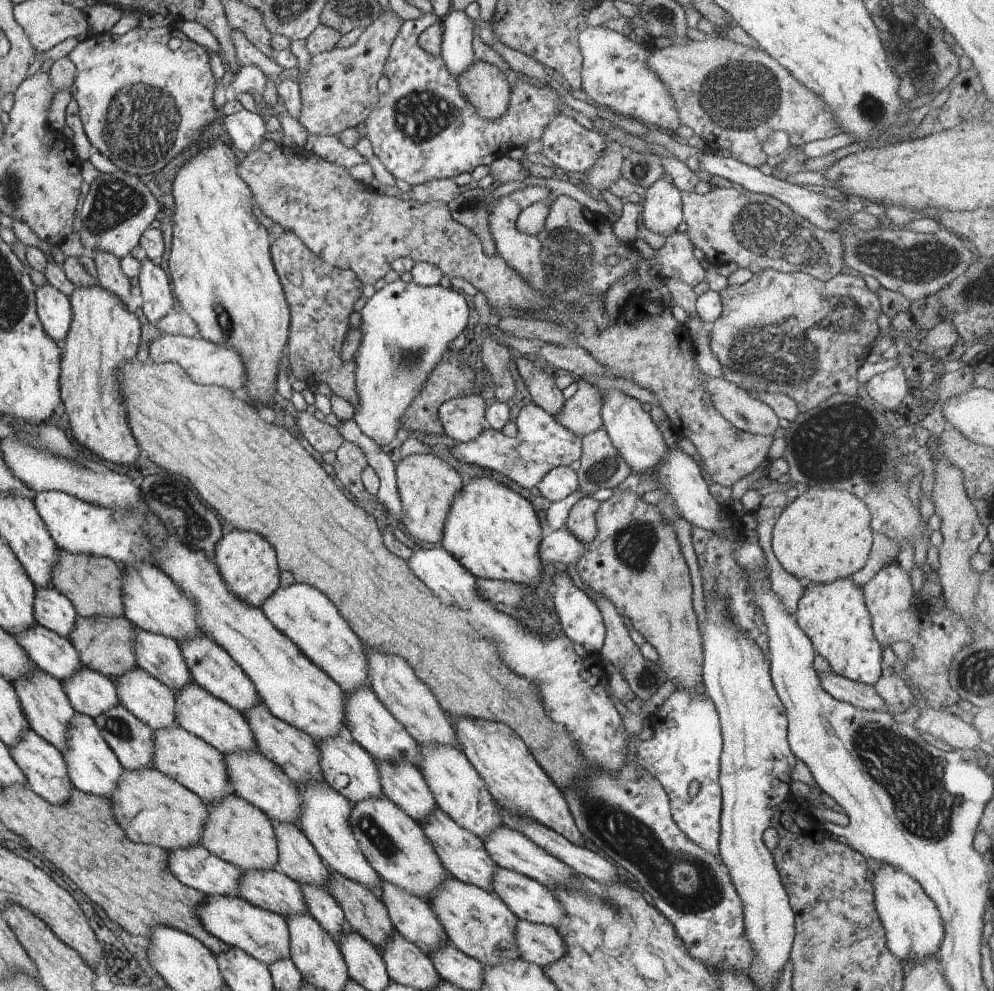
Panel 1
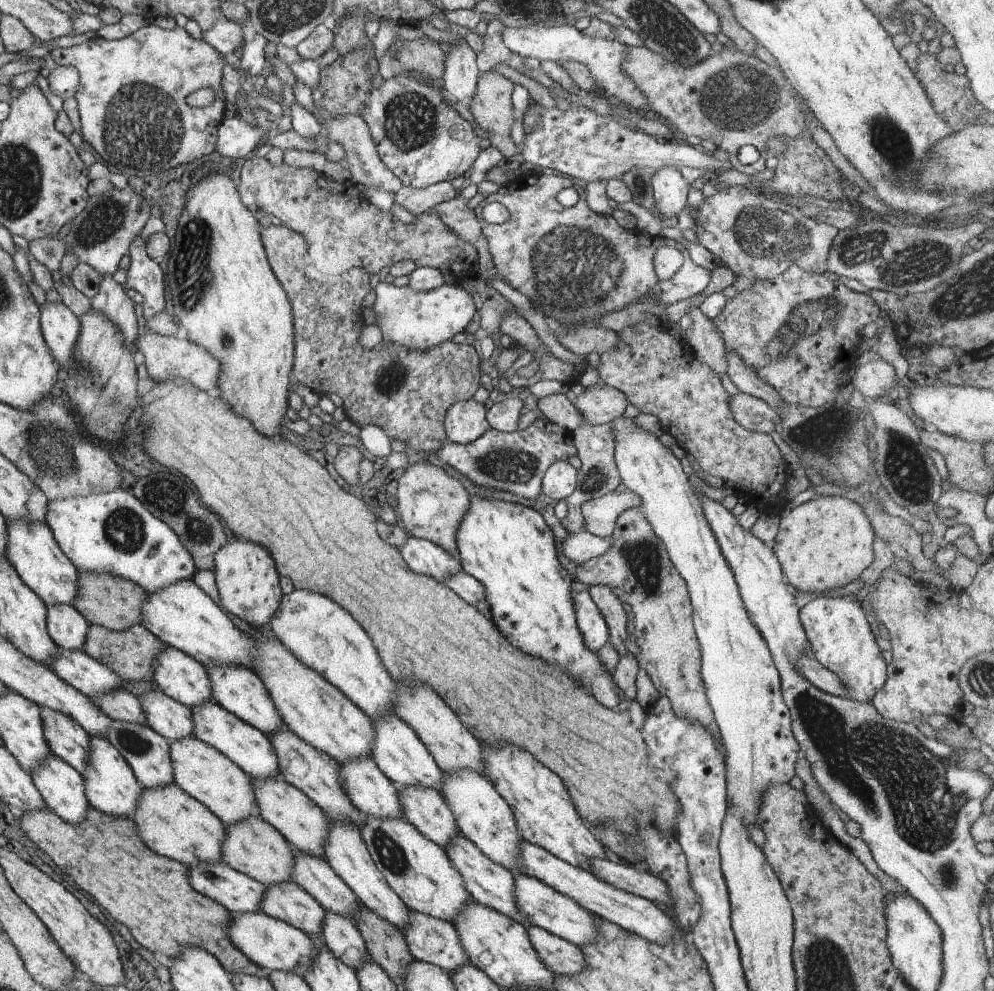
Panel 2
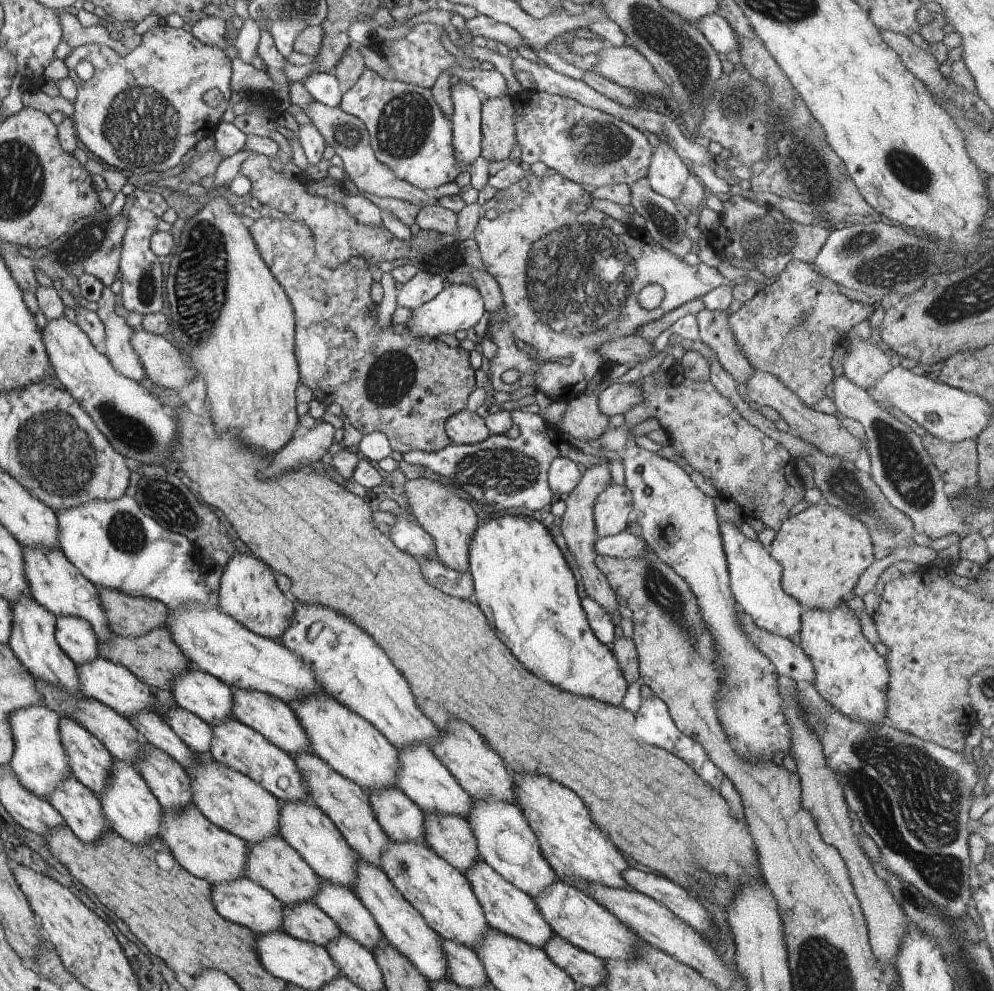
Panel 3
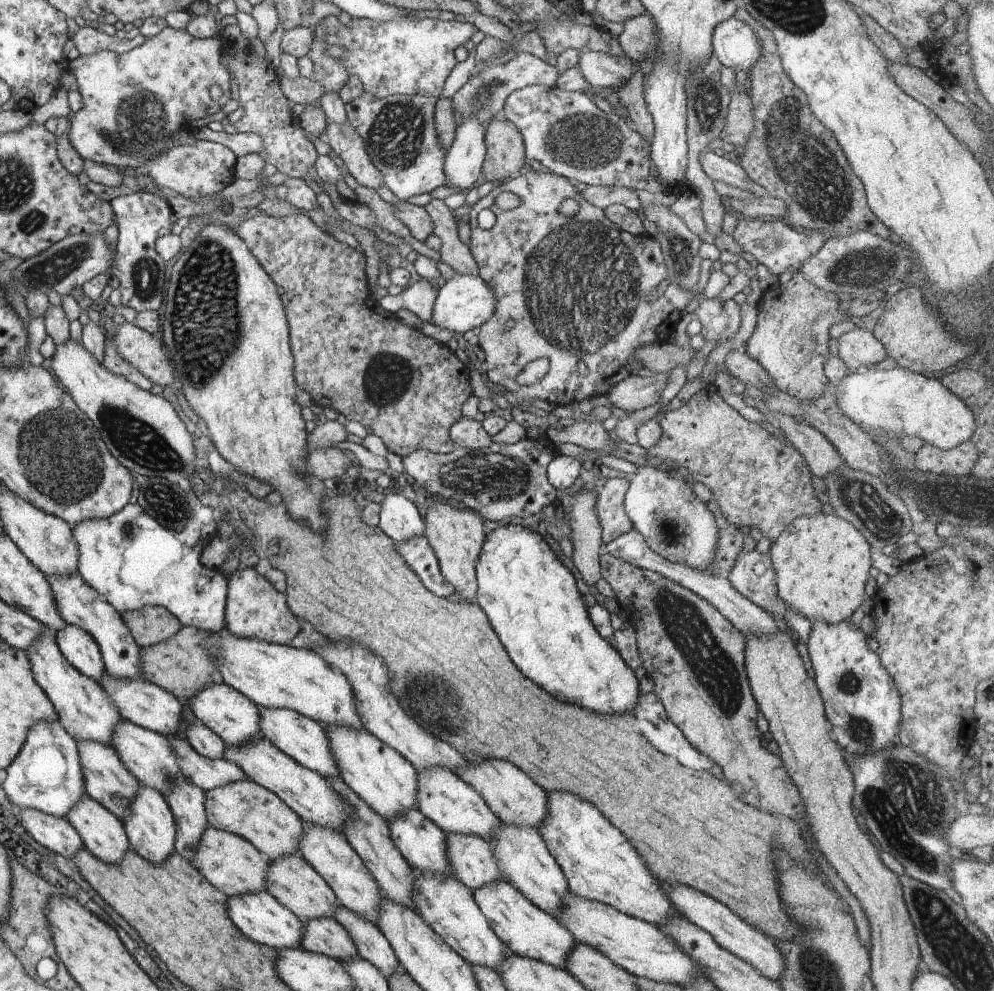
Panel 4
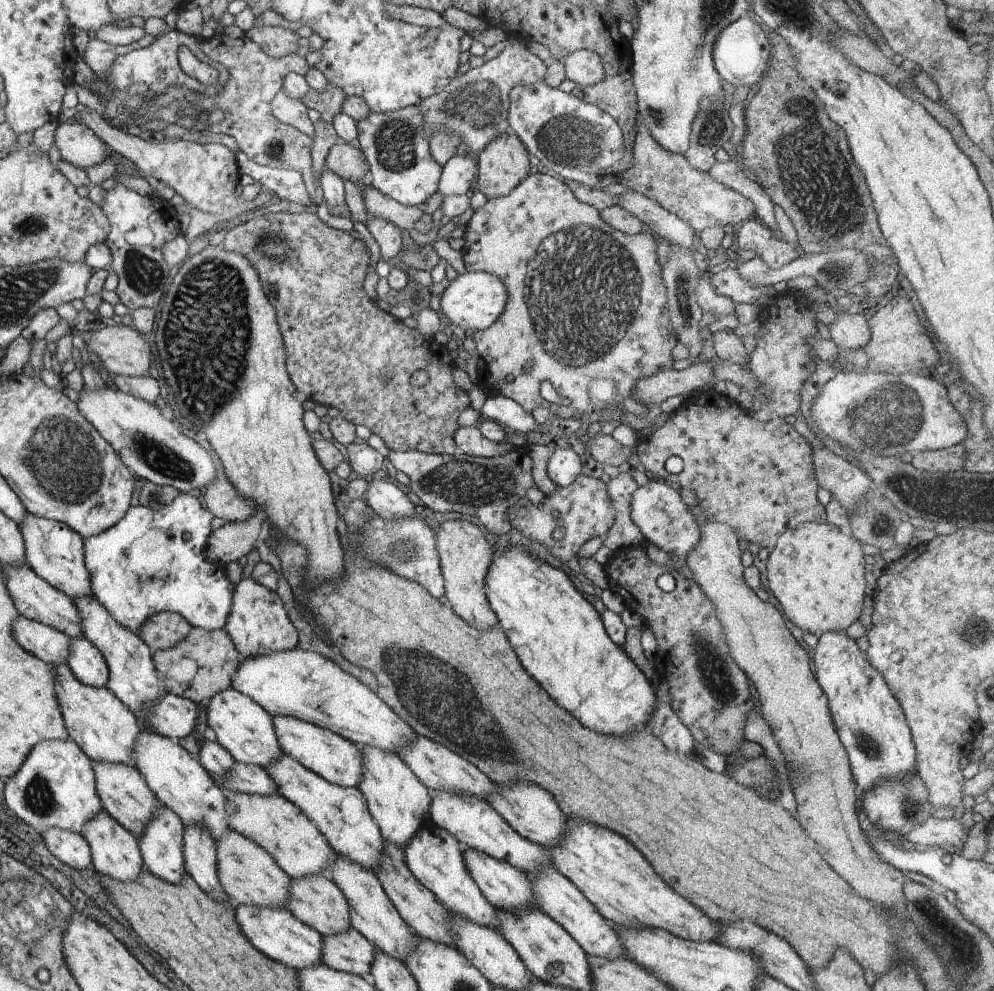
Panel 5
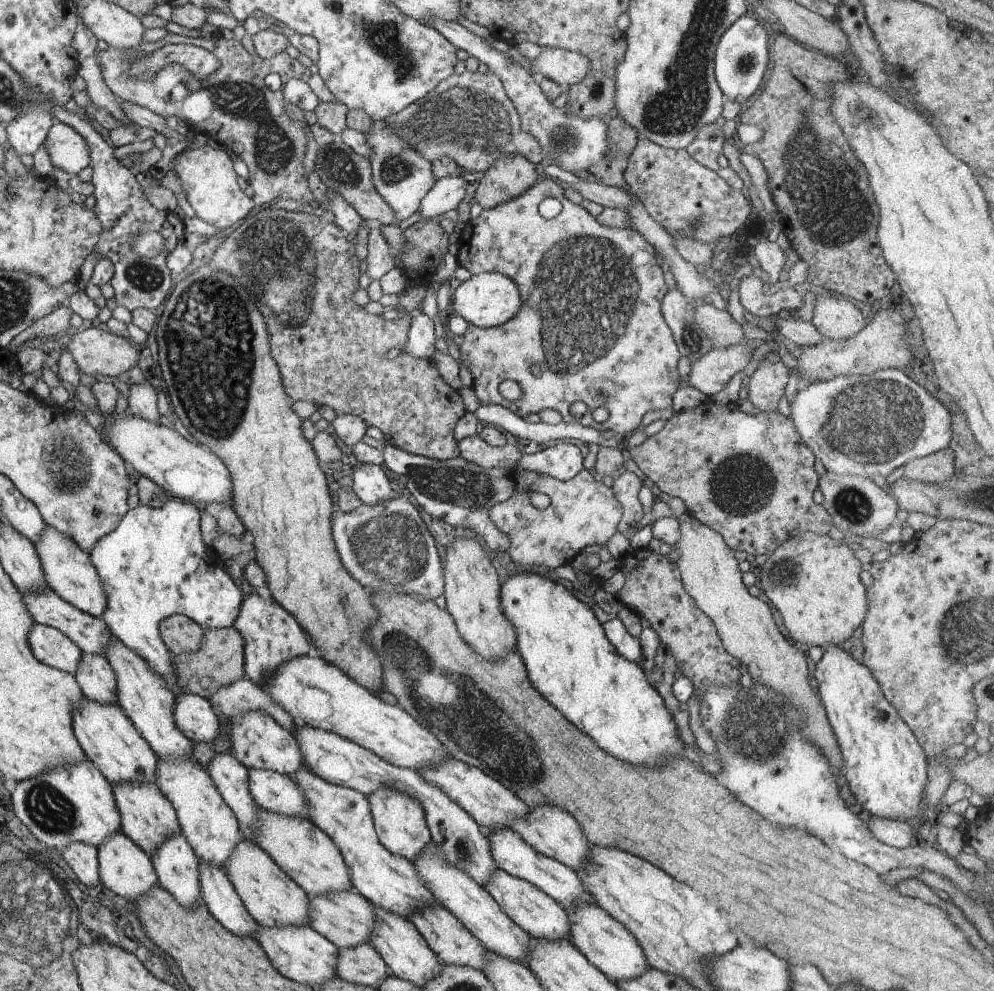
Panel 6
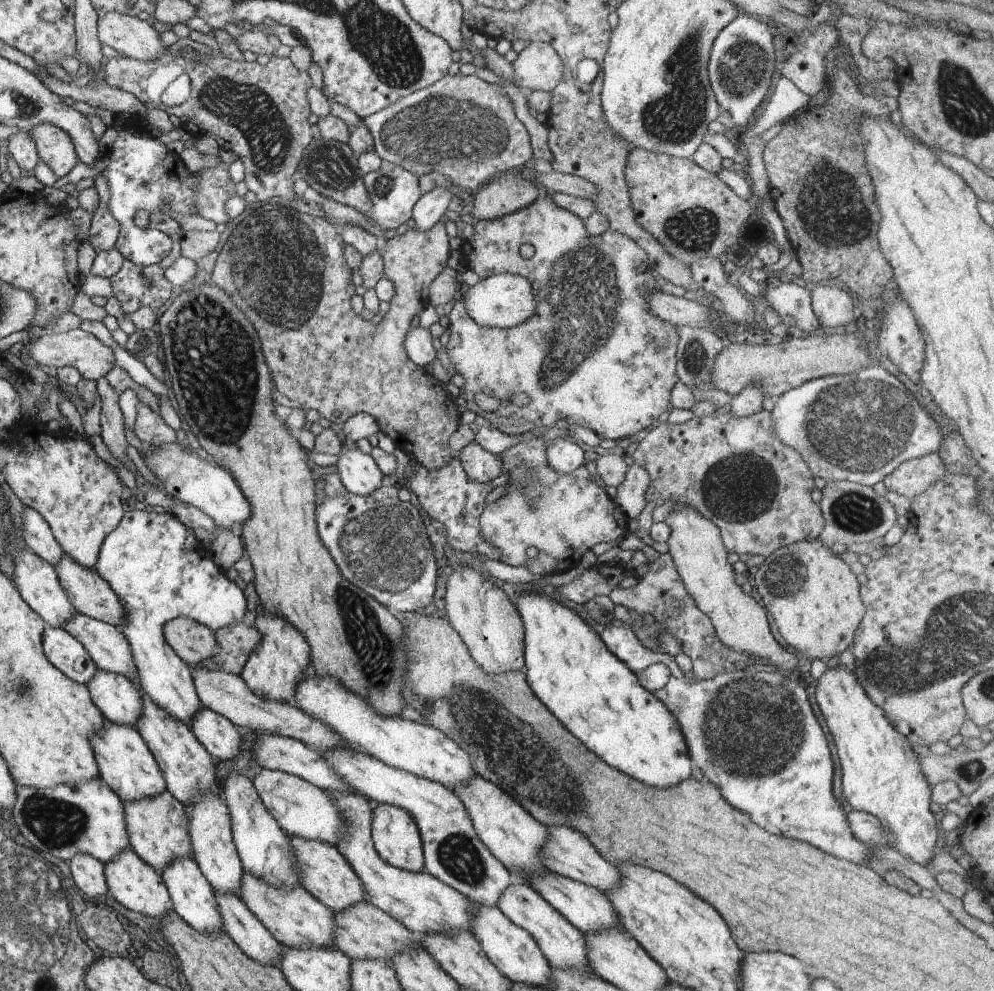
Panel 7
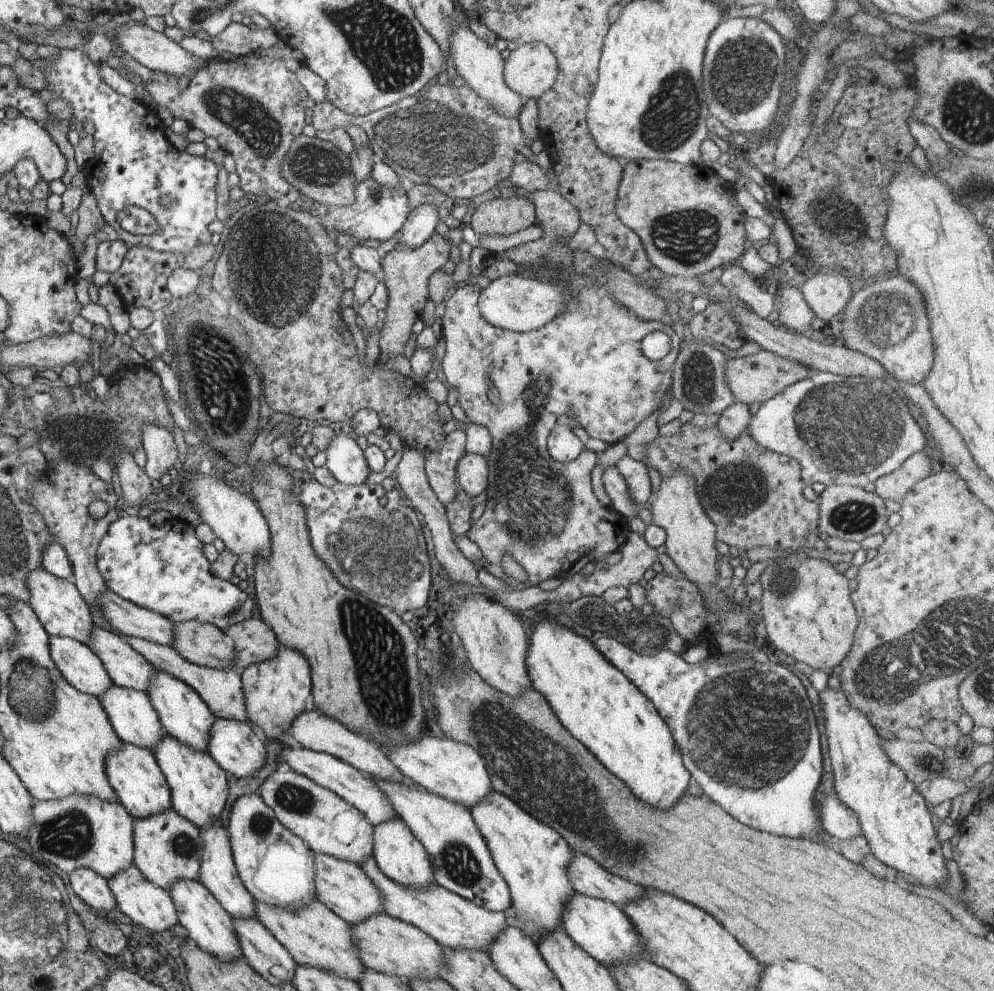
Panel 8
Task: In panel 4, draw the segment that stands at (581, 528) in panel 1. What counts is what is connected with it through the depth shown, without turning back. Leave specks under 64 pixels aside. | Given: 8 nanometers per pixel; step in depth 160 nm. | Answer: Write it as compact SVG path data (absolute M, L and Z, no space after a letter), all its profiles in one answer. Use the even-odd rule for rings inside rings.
M612 478L599 484L595 508L600 522L601 538L605 545L634 528L624 507L628 488L628 478Z

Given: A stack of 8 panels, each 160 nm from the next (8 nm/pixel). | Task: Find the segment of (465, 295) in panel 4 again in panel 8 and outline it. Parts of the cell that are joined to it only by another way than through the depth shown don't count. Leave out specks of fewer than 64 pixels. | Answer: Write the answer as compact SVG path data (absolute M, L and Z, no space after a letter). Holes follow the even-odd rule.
M519 273L495 278L486 288L481 289L478 297L478 308L486 322L519 333L542 328L558 315L563 315L566 307L567 297L560 284L533 279Z

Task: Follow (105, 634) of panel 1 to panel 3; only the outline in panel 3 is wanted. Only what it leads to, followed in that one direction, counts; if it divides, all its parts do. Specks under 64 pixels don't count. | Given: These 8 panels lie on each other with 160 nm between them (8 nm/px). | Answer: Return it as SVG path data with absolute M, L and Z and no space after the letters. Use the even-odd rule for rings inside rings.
M168 628L152 630L152 632L138 638L122 637L112 633L112 636L108 638L108 642L99 642L99 646L100 657L122 665L123 668L130 670L134 676L150 688L156 687L169 691L172 688L172 680L180 672L193 667L190 660L184 656L183 650L172 638L172 634L168 632Z

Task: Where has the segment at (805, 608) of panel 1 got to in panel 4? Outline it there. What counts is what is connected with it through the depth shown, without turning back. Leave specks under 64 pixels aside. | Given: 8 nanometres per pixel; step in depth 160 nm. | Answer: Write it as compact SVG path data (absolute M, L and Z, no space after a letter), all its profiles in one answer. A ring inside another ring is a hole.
M816 619L806 642L814 667L814 683L821 695L835 742L852 755L866 755L898 742L901 701L895 681L869 648L868 638L850 619L831 624Z

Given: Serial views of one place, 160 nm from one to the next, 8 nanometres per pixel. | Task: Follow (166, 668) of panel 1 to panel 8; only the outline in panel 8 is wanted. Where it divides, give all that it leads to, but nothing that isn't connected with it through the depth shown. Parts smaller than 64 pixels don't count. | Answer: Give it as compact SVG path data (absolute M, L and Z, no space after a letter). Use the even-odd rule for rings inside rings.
M284 746L279 754L279 760L281 761L280 764L298 772L298 774L306 776L306 778L318 784L318 786L335 792L340 798L348 802L348 804L355 806L360 812L366 815L366 818L374 827L389 818L396 818L395 810L392 808L390 801L372 778L365 776L359 770L356 770L356 768L346 764L346 762L335 756L315 752L304 747Z

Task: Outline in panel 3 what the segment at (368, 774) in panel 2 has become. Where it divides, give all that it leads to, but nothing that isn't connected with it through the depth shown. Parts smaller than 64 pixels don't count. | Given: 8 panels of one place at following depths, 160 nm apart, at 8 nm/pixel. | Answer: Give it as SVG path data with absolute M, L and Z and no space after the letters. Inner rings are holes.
M396 788L367 792L376 820L386 835L396 842L426 844L424 813L404 792Z

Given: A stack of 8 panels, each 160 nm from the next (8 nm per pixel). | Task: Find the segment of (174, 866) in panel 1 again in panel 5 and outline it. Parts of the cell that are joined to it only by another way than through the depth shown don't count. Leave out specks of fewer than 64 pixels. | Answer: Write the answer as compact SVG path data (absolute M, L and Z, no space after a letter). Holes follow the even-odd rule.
M236 905L235 918L244 936L252 946L270 960L282 962L300 972L322 964L322 937L316 930L297 920L287 908L260 908L260 906Z

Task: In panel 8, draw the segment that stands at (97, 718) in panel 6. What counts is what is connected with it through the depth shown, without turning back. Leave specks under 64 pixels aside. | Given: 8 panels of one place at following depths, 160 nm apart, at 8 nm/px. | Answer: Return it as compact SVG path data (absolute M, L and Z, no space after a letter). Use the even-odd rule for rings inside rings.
M122 742L122 744L107 754L106 758L106 773L111 787L115 789L118 801L120 801L127 811L135 819L143 819L147 816L152 816L169 809L171 806L171 787L167 783L167 777L163 775L162 769L159 767L158 761L155 759L155 754L146 747L140 745Z

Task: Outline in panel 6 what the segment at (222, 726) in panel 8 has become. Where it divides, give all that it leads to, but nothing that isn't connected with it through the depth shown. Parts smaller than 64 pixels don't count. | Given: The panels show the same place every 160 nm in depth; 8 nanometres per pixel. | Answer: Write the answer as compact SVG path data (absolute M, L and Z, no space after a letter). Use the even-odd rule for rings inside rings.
M180 693L175 699L175 725L194 743L214 740L222 729L207 697Z

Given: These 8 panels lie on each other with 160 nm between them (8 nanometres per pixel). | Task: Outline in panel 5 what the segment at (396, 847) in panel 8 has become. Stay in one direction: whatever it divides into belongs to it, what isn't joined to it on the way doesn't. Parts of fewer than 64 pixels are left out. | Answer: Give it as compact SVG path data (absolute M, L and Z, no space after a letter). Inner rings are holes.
M356 746L362 752L363 763L358 790L364 796L382 838L404 850L429 817L432 794L394 752L384 752L376 746Z

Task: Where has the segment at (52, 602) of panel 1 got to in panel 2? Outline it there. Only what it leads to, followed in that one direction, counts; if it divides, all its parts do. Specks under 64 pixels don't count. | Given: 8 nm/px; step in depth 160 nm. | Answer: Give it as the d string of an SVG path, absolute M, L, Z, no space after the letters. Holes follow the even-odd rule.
M56 604L50 606L48 610L47 630L57 647L64 650L83 650L88 636L89 623L70 604Z

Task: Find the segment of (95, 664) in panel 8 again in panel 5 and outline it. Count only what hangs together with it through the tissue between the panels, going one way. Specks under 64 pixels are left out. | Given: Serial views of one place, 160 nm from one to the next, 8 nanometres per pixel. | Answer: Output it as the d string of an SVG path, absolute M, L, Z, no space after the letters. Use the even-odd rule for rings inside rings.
M23 615L16 620L12 636L28 653L51 666L66 664L71 654L71 638L66 633Z

